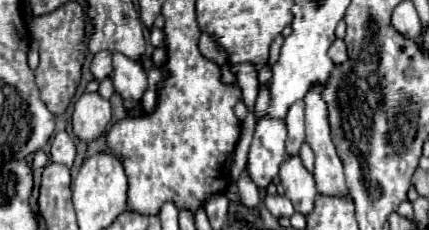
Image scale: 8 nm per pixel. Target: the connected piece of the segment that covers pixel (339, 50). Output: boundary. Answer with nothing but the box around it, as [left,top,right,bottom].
[329,40,349,66]

